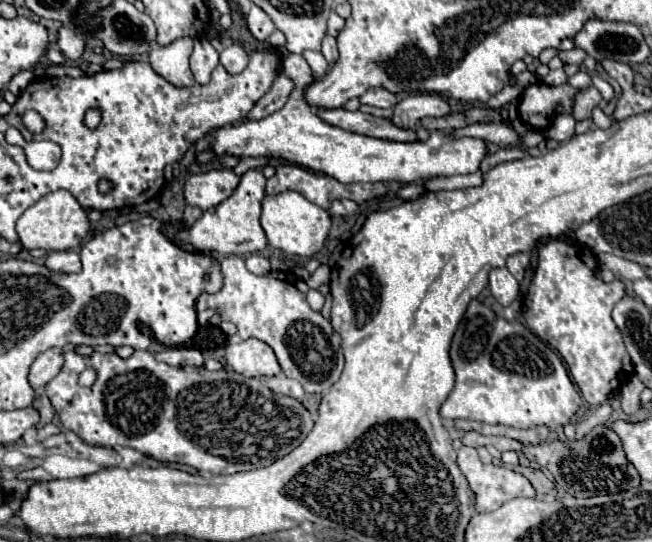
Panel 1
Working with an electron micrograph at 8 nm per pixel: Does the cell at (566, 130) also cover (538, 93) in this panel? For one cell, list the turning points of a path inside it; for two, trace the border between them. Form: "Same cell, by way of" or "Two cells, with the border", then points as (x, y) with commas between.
Two cells, with the border (544, 134), (547, 132), (547, 129), (549, 129), (550, 126), (552, 126), (553, 121), (558, 116), (572, 115)

